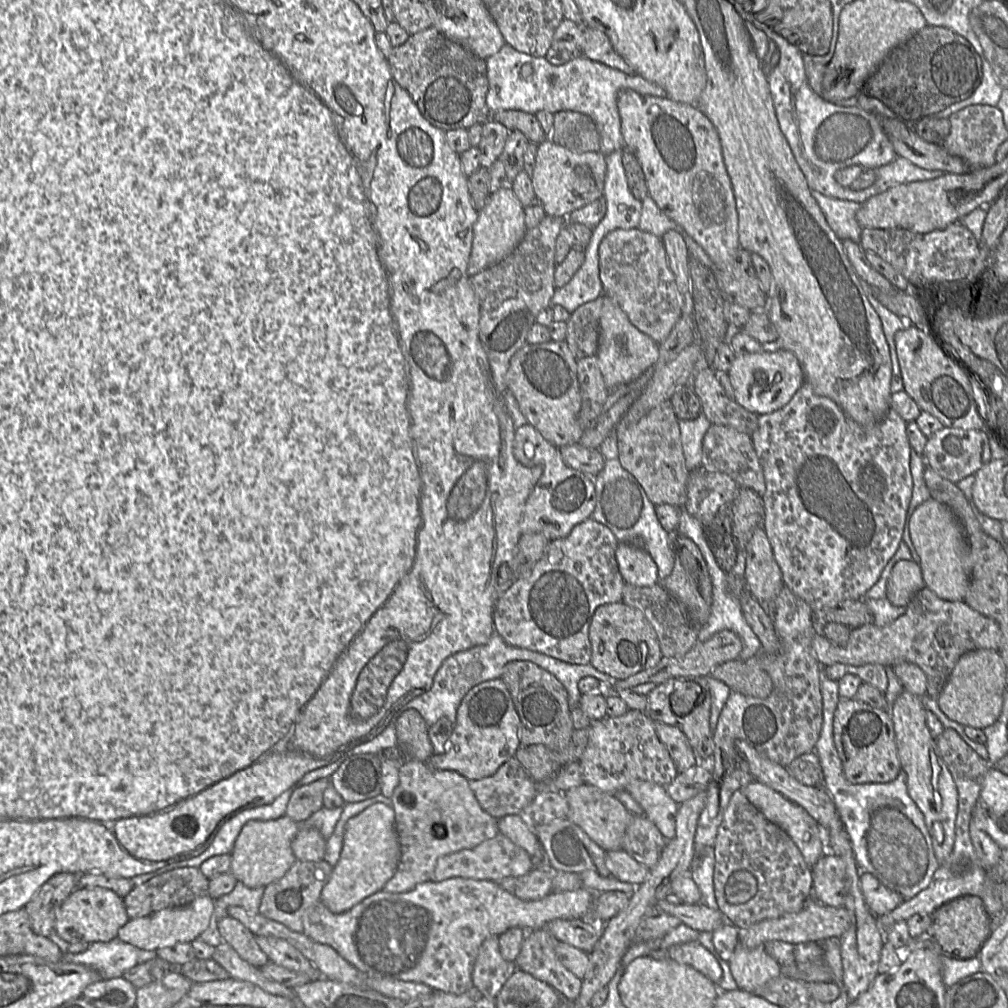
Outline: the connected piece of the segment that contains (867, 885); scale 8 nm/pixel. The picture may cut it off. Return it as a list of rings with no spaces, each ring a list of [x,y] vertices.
[[[860,872],[860,888],[867,906],[875,916],[893,911],[904,901],[899,893],[884,886],[869,872]]]

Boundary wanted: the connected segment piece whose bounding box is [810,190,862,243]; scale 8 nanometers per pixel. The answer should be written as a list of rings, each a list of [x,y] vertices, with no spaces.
[[[813,190],[810,192],[836,236],[842,241],[850,239],[860,243],[862,228],[856,220],[856,212],[860,209],[861,204],[827,197]]]

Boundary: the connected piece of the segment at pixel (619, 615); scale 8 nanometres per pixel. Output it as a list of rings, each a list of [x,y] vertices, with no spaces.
[[[623,601],[599,606],[589,625],[591,664],[614,681],[624,680],[641,670],[655,666],[662,658],[658,638],[645,615]]]

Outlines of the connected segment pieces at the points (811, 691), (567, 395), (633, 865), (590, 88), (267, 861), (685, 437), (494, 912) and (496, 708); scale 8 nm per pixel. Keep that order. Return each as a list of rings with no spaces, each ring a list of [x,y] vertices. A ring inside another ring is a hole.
[[[786,585],[775,598],[760,604],[770,617],[781,642],[778,653],[769,655],[760,651],[758,655],[762,668],[772,680],[773,689],[766,698],[731,692],[713,732],[714,753],[708,758],[698,759],[696,765],[708,769],[712,779],[706,787],[706,804],[697,823],[694,838],[696,852],[705,847],[714,847],[732,794],[754,781],[746,759],[735,748],[736,740],[748,742],[772,762],[787,767],[795,758],[813,751],[820,736],[823,666],[812,650],[812,638],[816,632],[811,608]]]
[[[566,340],[525,343],[510,359],[506,386],[514,395],[528,423],[552,445],[560,448],[579,443],[584,427],[578,419],[581,408],[577,360]]]
[[[623,849],[607,851],[606,864],[614,878],[635,886],[641,885],[650,872]]]
[[[506,44],[494,55],[485,59],[488,78],[486,104],[491,114],[500,110],[520,110],[531,114],[547,111],[576,111],[589,116],[595,123],[599,136],[600,152],[607,156],[623,149],[620,116],[617,108],[618,94],[622,90],[633,90],[645,96],[666,98],[660,86],[649,82],[638,74],[628,75],[604,64],[592,61],[584,55],[574,55],[563,65],[552,65],[545,57],[535,57],[515,50]],[[531,63],[533,74],[524,79],[520,75],[523,64]]]
[[[284,815],[275,820],[247,822],[241,829],[231,855],[230,873],[249,888],[266,887],[283,877],[296,862],[292,841],[300,825]]]
[[[703,413],[693,420],[678,420],[685,466],[689,472],[702,466],[702,441],[711,425]]]
[[[449,878],[439,882],[428,881],[418,884],[415,888],[403,893],[390,893],[381,890],[352,907],[350,910],[335,914],[331,912],[321,900],[317,901],[311,908],[308,916],[307,929],[305,935],[321,944],[332,947],[342,958],[349,962],[366,976],[376,976],[381,978],[395,979],[401,981],[419,982],[428,985],[434,991],[442,991],[452,994],[462,994],[472,986],[472,970],[479,948],[484,940],[490,936],[499,936],[510,928],[520,927],[525,930],[532,930],[544,927],[547,923],[555,919],[591,919],[592,907],[595,893],[586,888],[573,891],[551,892],[543,899],[526,901],[522,900],[503,889],[497,882],[491,880],[478,880],[472,878]]]
[[[496,678],[482,682],[466,693],[457,709],[456,722],[446,749],[440,754],[434,754],[427,763],[436,770],[452,770],[467,780],[479,780],[493,775],[503,763],[515,756],[519,747],[520,718],[506,683],[502,678]]]

